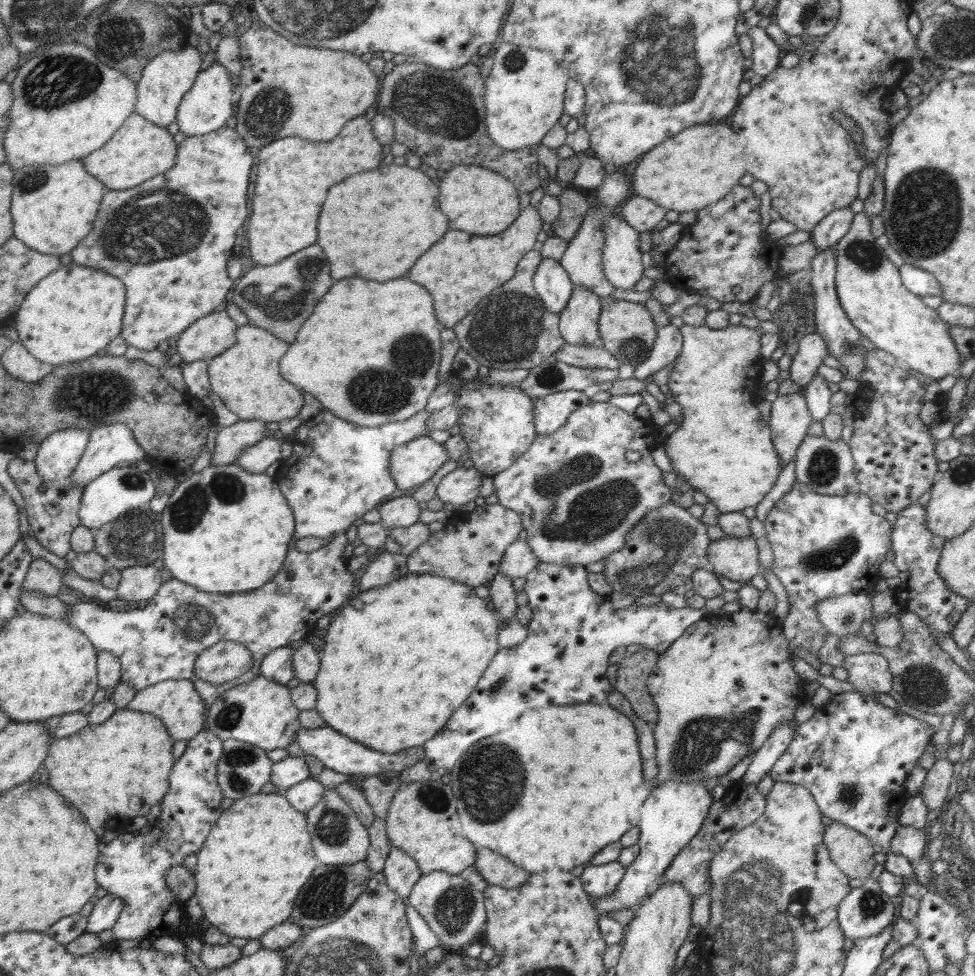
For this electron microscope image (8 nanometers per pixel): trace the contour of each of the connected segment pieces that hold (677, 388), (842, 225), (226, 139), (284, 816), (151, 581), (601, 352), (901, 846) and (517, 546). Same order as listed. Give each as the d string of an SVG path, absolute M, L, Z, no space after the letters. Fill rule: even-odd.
M705 324L683 325L679 330L683 336L683 347L674 362L674 368L668 374L667 385L674 401L682 406L682 414L678 419L680 427L663 444L673 472L696 491L705 494L720 513L755 507L774 488L783 469L780 455L772 443L769 424L763 421L760 410L752 402L752 390L758 390L758 373L763 361L760 354L761 333L742 324L729 324L720 330Z
M850 207L832 210L813 230L810 239L816 249L826 249L835 244L849 231L854 219L854 212Z
M224 126L208 134L187 137L186 140L180 142L177 149L176 165L165 174L160 174L128 190L110 190L104 196L102 206L100 206L100 214L96 214L96 220L94 220L94 226L90 234L83 238L74 250L71 250L70 256L72 256L72 262L80 266L96 267L122 280L125 285L125 312L120 335L128 346L138 348L145 354L150 350L156 350L159 342L180 336L192 322L196 322L200 317L212 314L226 304L226 294L230 292L230 288L234 286L235 281L229 278L226 262L232 256L234 246L239 246L240 239L236 236L236 230L242 228L246 218L248 218L248 192L246 190L250 186L252 165L252 154L250 154L247 144L244 143L238 131ZM130 204L132 204L132 208L136 208L136 210L132 210L132 214L128 214Z
M281 792L250 794L222 811L198 851L194 870L196 900L212 927L232 938L254 939L290 918L298 890L318 866L306 824L306 813L296 810Z
M134 566L120 570L120 582L115 588L118 598L124 600L148 600L162 586L160 569L150 566Z
M594 342L592 345L566 343L562 350L558 350L554 355L556 360L578 368L616 370L620 367L620 361L616 360L610 352L604 350L604 347L598 342Z
M900 825L891 840L890 852L905 856L915 862L926 852L926 829Z
M524 537L507 546L500 560L499 570L510 578L524 578L538 566L538 557Z

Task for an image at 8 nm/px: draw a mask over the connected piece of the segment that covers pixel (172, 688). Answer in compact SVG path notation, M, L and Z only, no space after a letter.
M180 679L164 680L138 691L126 708L156 715L162 720L170 736L177 741L190 740L205 728L208 705L200 697L191 681Z

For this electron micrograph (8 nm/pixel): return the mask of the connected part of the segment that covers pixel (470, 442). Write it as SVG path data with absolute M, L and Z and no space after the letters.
M454 372L448 376L448 381L456 385L456 400L454 403L466 405L465 414L460 418L459 434L464 436L464 441L468 445L469 458L474 462L473 467L480 471L483 475L493 477L500 471L506 470L516 459L524 454L525 450L534 442L537 437L536 427L534 426L534 401L526 394L524 390L520 390L520 386L514 384L498 384L498 386L486 386L482 382L482 377L476 380L464 380Z

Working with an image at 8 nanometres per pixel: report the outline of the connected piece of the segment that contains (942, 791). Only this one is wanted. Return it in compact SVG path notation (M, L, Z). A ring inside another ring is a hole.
M943 757L938 758L934 766L928 770L922 786L922 797L928 805L928 810L941 808L944 804L954 778L953 767L953 763Z

